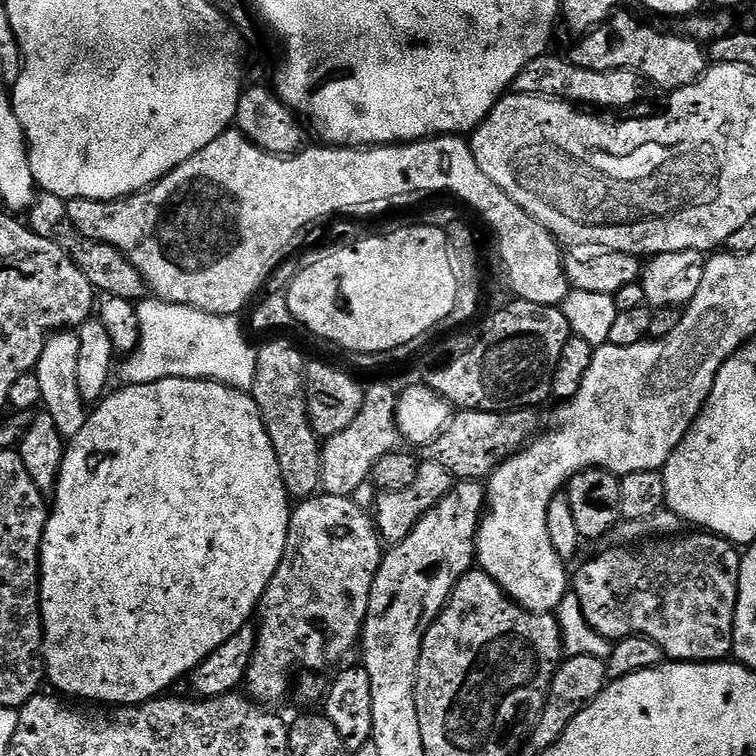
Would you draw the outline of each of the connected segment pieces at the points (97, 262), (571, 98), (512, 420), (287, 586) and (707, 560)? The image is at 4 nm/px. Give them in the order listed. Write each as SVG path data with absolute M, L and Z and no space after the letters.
M41 191L26 213L26 223L32 232L47 240L55 240L78 266L78 270L82 270L82 274L86 274L86 278L92 283L93 289L97 293L117 296L133 302L145 299L146 285L142 274L117 248L97 240L87 240L82 233L77 232L67 222L61 222L56 228L56 207L61 207L61 204L62 202L54 194Z
M545 54L534 58L518 74L515 91L522 96L550 96L567 100L577 106L597 104L600 108L628 108L644 96L646 81L634 68L611 68L610 70L586 70L573 64L571 59Z
M533 409L510 412L457 411L446 430L425 447L425 459L438 462L455 479L484 480L509 455L520 451L539 431L538 418Z
M317 494L308 497L307 500L299 501L291 509L288 517L288 533L286 534L286 550L282 554L282 562L278 562L278 570L274 570L274 578L270 578L270 586L266 586L266 590L260 599L258 609L258 620L260 616L260 624L256 628L256 649L252 655L252 661L248 667L246 677L247 695L257 702L272 702L268 700L280 700L284 695L289 695L290 689L294 684L295 668L298 670L324 670L331 664L339 665L344 655L353 647L357 647L360 634L364 630L364 619L368 616L368 599L370 598L370 590L374 586L374 578L378 574L378 566L382 559L382 541L379 532L376 531L375 519L365 509L356 503L355 499L346 496L330 496L327 494Z
M707 530L689 532L689 536L664 534L635 546L608 548L574 572L576 597L595 632L613 642L627 636L648 636L662 646L665 657L672 662L724 662L732 656L741 549Z

